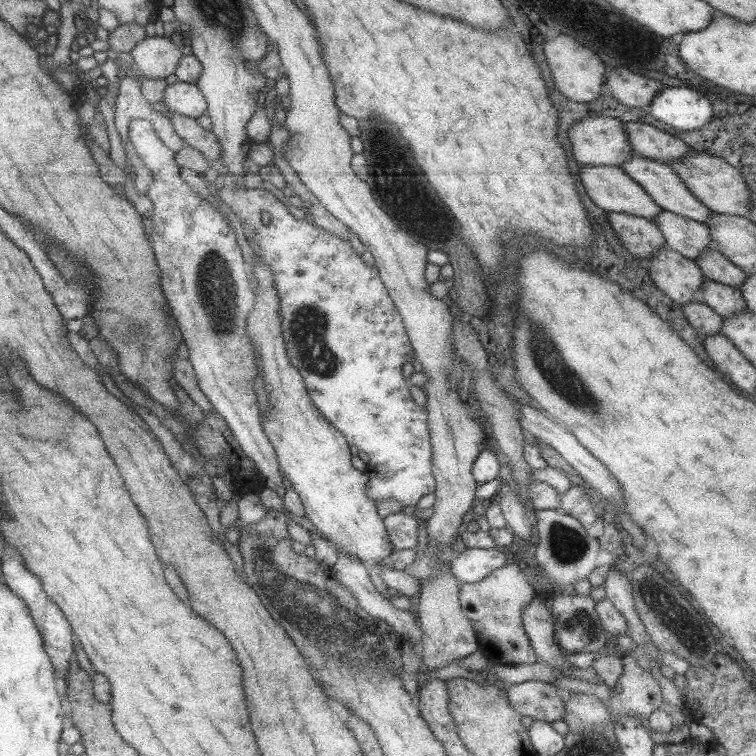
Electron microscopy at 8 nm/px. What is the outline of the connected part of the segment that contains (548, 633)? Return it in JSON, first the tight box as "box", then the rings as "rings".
{"box":[520,596,575,677],"rings":[[[536,596],[521,609],[520,613],[523,630],[529,637],[530,645],[533,647],[537,658],[543,662],[546,662],[549,666],[563,671],[564,676],[575,677],[570,676],[570,670],[574,666],[572,666],[572,664],[568,664],[568,662],[564,660],[562,656],[565,654],[565,651],[561,650],[561,648],[559,648],[554,641],[554,622],[556,620],[554,619],[552,610],[547,608],[547,606],[543,604],[543,600]]]}

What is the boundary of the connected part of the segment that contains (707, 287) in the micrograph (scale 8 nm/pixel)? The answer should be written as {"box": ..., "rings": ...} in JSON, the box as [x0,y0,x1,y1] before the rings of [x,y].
{"box":[700,279,747,316],"rings":[[[705,279],[700,284],[701,298],[717,315],[733,316],[747,310],[740,290],[731,285]]]}

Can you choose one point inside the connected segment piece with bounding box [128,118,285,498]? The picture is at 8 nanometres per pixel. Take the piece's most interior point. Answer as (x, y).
(204, 280)

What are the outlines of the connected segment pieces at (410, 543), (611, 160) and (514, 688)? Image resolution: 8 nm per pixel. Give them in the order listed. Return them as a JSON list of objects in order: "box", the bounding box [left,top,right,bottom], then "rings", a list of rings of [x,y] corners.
[{"box":[382,510,418,550],"rings":[[[408,510],[389,513],[382,521],[394,550],[415,547],[418,521]]]},{"box":[567,115,635,166],"rings":[[[609,115],[581,118],[568,127],[567,134],[572,155],[581,166],[620,166],[623,161],[628,161],[635,153],[629,146],[623,124],[617,118]]]},{"box":[505,680,562,722],"rings":[[[528,680],[505,686],[506,699],[521,716],[531,720],[553,722],[562,720],[562,692],[553,683]]]}]

